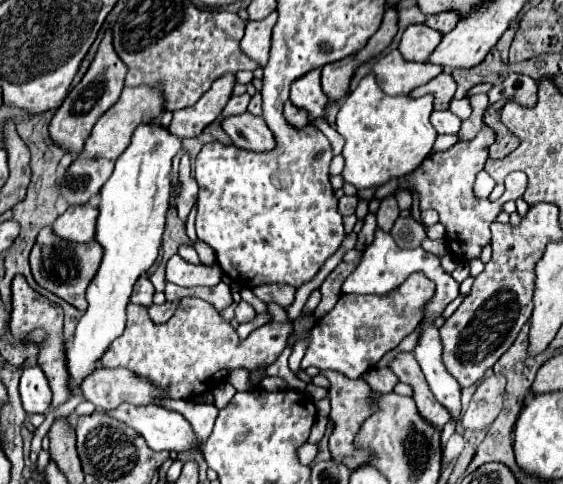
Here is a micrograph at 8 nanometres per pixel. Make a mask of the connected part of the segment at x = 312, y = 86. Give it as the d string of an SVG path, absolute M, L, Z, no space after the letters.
M320 68L310 70L302 78L296 78L290 88L292 88L290 100L294 106L304 108L310 114L310 118L324 116L324 108L326 108L328 100L326 100L326 94L322 92L322 86L320 86Z

